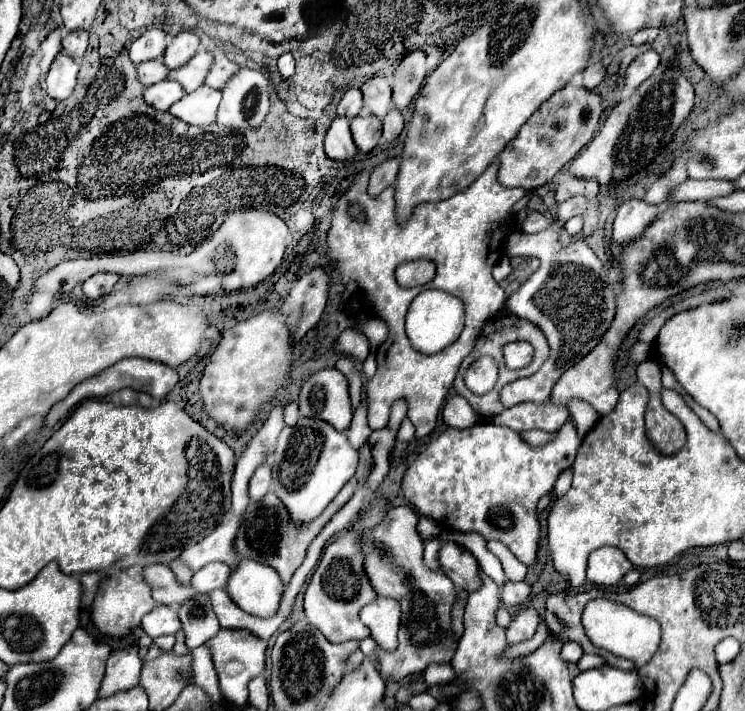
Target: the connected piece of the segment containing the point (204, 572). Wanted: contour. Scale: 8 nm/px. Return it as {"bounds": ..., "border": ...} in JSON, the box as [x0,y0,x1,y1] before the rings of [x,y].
{"bounds":[193,562,231,592],"border":[[[217,562],[207,564],[199,572],[193,574],[193,588],[197,592],[211,592],[215,588],[225,588],[225,580],[229,580],[229,570],[231,568],[217,568]]]}

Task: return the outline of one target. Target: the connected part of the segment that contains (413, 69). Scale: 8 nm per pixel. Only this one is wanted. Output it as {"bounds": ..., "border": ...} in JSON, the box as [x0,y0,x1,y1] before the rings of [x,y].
{"bounds":[393,50,425,110],"border":[[[421,50],[409,52],[401,64],[395,70],[395,82],[393,82],[393,102],[397,110],[405,110],[409,102],[419,92],[423,78],[425,78],[425,54]]]}

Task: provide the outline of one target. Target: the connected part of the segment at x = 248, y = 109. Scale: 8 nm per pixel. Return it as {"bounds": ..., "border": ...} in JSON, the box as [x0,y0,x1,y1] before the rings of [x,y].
{"bounds":[217,68,269,128],"border":[[[239,68],[237,74],[221,90],[223,100],[217,112],[217,124],[227,128],[249,128],[259,126],[269,110],[269,80],[255,68]]]}

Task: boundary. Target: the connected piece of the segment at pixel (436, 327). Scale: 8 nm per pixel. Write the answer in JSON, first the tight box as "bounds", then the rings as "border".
{"bounds":[407,290,463,354],"border":[[[439,290],[421,292],[409,306],[407,312],[407,336],[415,350],[425,354],[435,354],[459,338],[463,330],[463,302],[451,294]]]}

